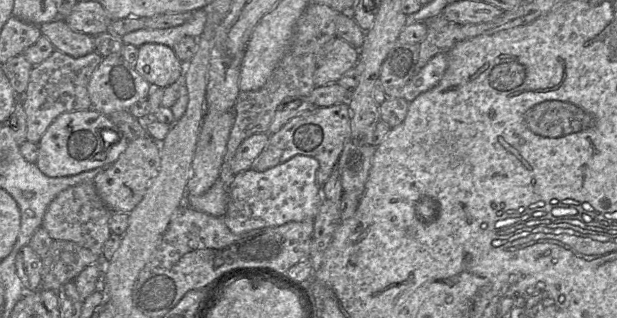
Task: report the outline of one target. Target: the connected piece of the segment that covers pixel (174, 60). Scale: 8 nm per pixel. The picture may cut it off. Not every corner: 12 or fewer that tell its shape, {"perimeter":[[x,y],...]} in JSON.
{"perimeter":[[157,43],[138,47],[136,72],[165,88],[184,74],[173,48]]}

